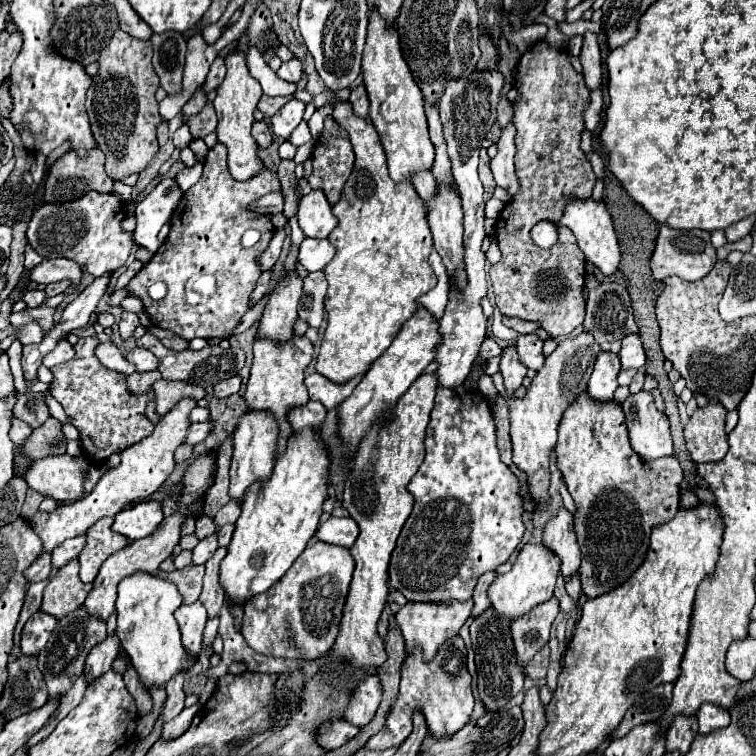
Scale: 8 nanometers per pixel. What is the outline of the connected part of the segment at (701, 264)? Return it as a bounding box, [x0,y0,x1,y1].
[651,225,717,281]

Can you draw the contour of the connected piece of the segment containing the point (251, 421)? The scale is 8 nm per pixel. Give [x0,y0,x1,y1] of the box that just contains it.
[229,411,277,501]

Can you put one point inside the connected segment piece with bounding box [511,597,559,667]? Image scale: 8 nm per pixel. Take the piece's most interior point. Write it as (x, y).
(531, 632)

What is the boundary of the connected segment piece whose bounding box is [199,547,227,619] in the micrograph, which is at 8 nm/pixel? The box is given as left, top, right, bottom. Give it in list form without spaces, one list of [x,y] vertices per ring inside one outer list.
[[[219,547],[213,557],[205,563],[205,577],[203,577],[203,591],[201,591],[201,597],[199,601],[205,605],[207,613],[209,613],[209,619],[217,617],[219,615],[219,609],[223,607],[223,593],[221,593],[221,587],[219,587],[219,563],[221,559],[225,557],[227,549],[225,547]]]

